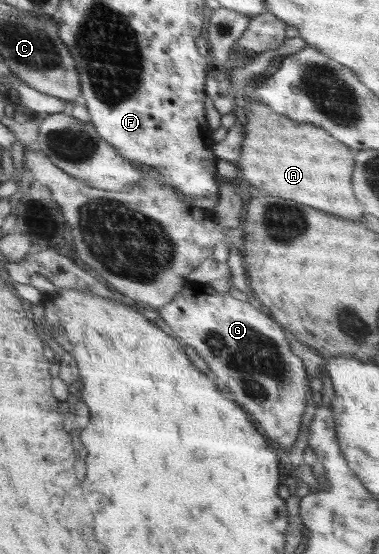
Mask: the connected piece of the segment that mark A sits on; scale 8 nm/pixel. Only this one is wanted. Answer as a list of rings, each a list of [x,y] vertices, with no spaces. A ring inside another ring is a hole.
[[[261,104],[245,107],[245,132],[237,161],[239,170],[243,172],[241,178],[245,180],[239,178],[239,181],[249,182],[257,188],[265,186],[265,192],[271,196],[295,200],[335,216],[355,220],[363,214],[363,206],[351,190],[353,154],[357,152],[335,140],[324,128],[295,124],[296,120]]]

